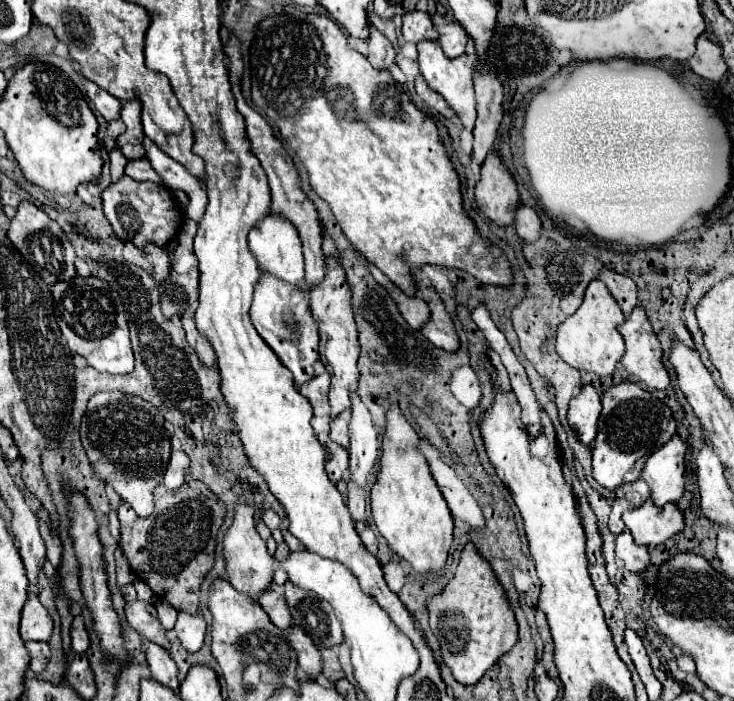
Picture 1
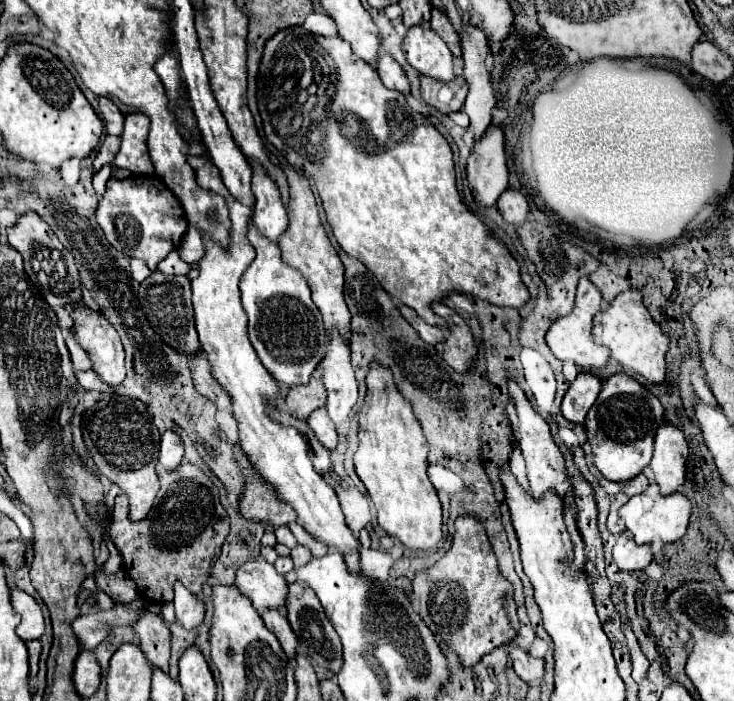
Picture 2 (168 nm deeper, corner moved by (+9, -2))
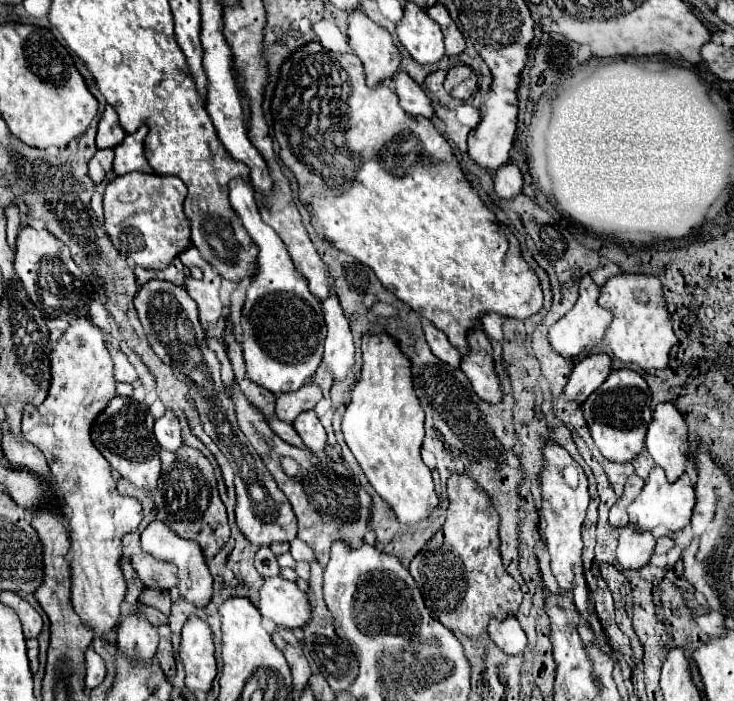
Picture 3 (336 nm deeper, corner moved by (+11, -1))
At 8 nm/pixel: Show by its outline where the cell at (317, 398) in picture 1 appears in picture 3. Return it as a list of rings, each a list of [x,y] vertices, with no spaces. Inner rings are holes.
[[[309,382],[309,384],[301,386],[301,390],[277,396],[277,410],[275,412],[277,412],[277,416],[281,420],[293,422],[301,412],[313,410],[319,400],[321,400],[319,386],[313,384],[313,382]]]

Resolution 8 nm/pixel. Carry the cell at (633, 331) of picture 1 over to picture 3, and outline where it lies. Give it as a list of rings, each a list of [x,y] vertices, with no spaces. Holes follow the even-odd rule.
[[[647,274],[611,276],[601,286],[599,306],[613,312],[613,322],[605,334],[613,356],[617,356],[621,362],[637,364],[643,370],[667,366],[669,350],[677,342],[677,338],[673,332],[671,314],[667,312],[663,286],[655,276],[647,276]]]

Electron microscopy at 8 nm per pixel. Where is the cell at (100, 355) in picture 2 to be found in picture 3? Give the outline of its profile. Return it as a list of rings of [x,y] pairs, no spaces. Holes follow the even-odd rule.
[[[117,354],[117,356],[111,356],[111,358],[115,362],[115,378],[117,378],[117,382],[129,382],[131,384],[131,382],[137,380],[137,372],[131,366],[131,362],[127,360],[127,356]]]

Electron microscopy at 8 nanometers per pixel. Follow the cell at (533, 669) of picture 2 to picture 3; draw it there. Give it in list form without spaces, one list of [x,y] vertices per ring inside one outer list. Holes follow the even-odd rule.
[[[515,616],[503,618],[503,620],[491,618],[487,634],[505,654],[519,654],[527,646],[527,636]]]

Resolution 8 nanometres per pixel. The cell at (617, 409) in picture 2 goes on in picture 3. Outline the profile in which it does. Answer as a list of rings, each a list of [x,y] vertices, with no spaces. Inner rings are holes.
[[[613,370],[609,378],[583,402],[583,412],[591,436],[601,454],[611,462],[631,462],[645,446],[647,424],[651,420],[651,390],[635,370]]]

